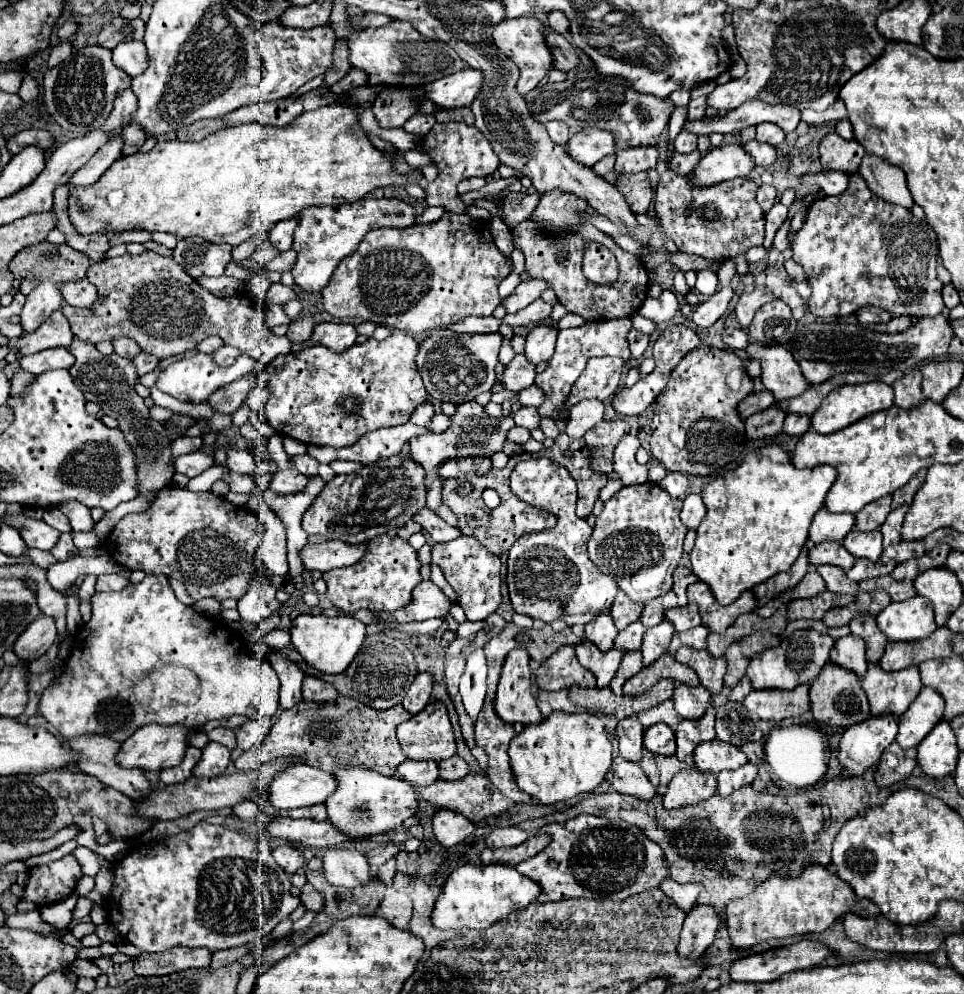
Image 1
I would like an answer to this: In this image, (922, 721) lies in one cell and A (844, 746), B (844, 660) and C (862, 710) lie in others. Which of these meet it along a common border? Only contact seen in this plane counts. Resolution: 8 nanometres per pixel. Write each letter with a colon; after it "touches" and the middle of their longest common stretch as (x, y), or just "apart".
A: touches (897, 729)
B: apart
C: apart

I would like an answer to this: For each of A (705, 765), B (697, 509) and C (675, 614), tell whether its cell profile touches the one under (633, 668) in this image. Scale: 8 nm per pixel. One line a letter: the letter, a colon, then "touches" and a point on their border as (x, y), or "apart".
A: apart
B: apart
C: apart

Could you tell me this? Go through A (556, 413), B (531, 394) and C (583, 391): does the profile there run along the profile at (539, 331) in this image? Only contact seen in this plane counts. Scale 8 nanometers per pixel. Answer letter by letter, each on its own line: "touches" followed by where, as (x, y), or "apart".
A: touches (554, 347)
B: apart
C: apart

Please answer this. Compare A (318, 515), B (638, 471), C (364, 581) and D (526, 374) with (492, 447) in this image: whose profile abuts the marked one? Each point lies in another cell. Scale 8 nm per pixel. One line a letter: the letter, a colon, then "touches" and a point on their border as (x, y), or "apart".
A: touches (416, 461)
B: apart
C: apart
D: apart

